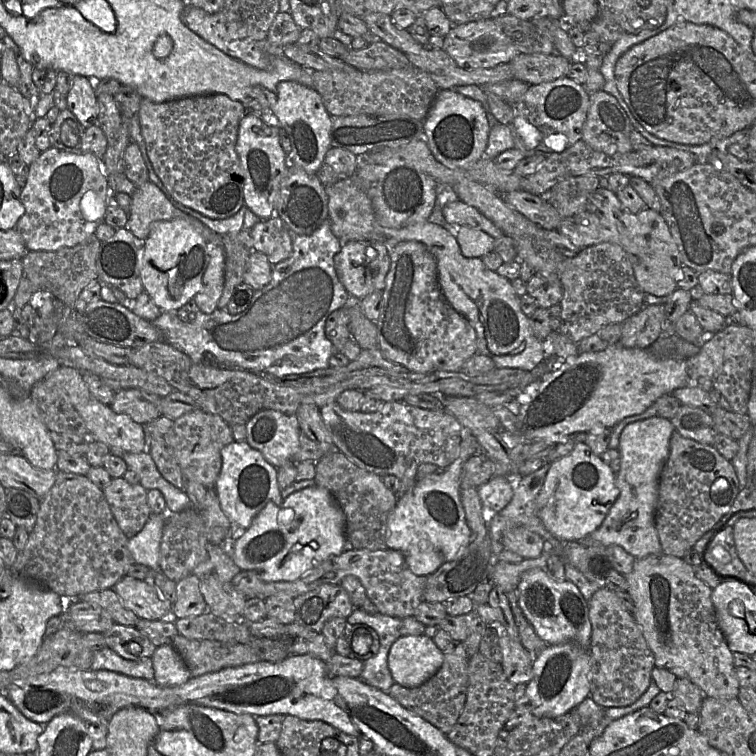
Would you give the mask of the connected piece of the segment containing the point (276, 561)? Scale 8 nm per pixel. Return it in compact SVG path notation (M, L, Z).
M314 486L291 494L280 505L268 503L247 529L238 532L238 537L229 546L228 551L241 570L256 572L263 581L293 581L320 566L330 557L342 554L345 542L342 509L327 489Z

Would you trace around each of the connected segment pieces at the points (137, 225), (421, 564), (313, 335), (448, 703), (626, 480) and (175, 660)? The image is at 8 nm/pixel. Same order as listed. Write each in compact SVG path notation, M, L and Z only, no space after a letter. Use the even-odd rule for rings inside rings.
M150 180L136 186L131 199L126 228L141 240L147 238L155 221L187 219L189 216L177 209L162 190Z
M463 427L457 459L441 474L417 480L408 493L398 498L388 519L386 544L405 557L415 575L433 574L443 564L457 559L469 545L472 532L461 500L461 472L467 459L479 450L476 438Z
M327 219L310 235L300 235L292 233L292 243L293 249L290 257L274 265L270 282L263 288L254 291L249 305L241 313L233 315L225 311L224 309L217 308L212 313L206 314L198 309L193 299L189 302L191 303L189 313L191 314L193 320L185 322L177 316L176 311L161 311L160 315L156 319L151 321L151 323L161 332L163 336L163 341L177 347L179 350L189 356L189 358L194 363L198 364L208 364L212 366L231 366L253 373L267 374L278 379L291 374L302 374L329 367L329 358L335 352L336 349L332 342L326 336L326 320L333 311L346 306L347 304L349 304L350 300L357 299L353 298L346 291L345 287L338 278L334 265L334 257L340 252L343 242L337 236L334 235L331 229L330 221L329 219Z
M479 624L473 633L456 644L454 650L445 654L442 666L428 681L415 688L406 688L396 682L389 694L406 710L423 718L445 735L448 734L460 717L467 699L468 662L479 651L480 641L486 626Z
M658 416L630 423L623 429L618 447L620 468L616 474L620 495L602 524L586 539L577 542L605 547L617 545L635 559L662 554L655 512L659 476L669 455L670 438L674 430L670 420Z
M171 644L157 647L151 658L154 668L153 682L158 686L179 686L192 677L185 662Z

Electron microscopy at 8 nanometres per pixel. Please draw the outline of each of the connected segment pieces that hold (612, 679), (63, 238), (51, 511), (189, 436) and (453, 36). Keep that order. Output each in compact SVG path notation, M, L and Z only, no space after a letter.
M606 587L587 601L592 633L590 639L589 696L603 708L629 706L636 702L652 681L654 656L632 612Z
M51 147L42 152L28 167L28 176L22 187L21 200L25 208L15 229L21 235L28 251L58 251L71 248L95 234L97 227L104 222L109 198L109 186L103 162L90 152L65 152Z
M57 470L55 483L40 500L35 526L29 533L25 548L18 552L12 571L15 575L54 591L62 598L76 598L94 591L112 589L127 576L133 564L128 538L119 528L103 491L84 475Z
M200 408L173 420L173 425L164 435L164 438L182 470L183 477L189 481L197 481L207 488L215 486L220 473L221 449L234 441L230 425L220 416Z
M493 17L465 24L453 25L444 38L443 50L464 69L489 69L507 64L519 52L512 38L506 35Z

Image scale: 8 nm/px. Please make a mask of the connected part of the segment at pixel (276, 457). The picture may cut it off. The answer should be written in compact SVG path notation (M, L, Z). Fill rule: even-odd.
M273 409L257 412L246 424L245 441L260 451L267 462L279 468L293 458L300 447L301 430L296 415Z

